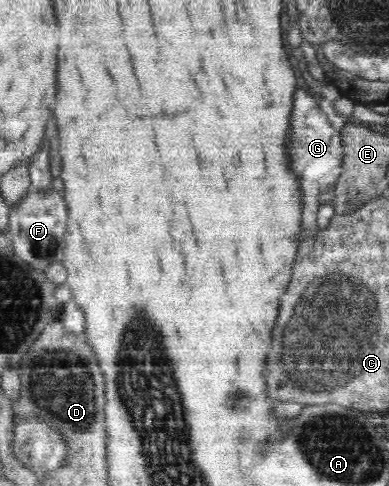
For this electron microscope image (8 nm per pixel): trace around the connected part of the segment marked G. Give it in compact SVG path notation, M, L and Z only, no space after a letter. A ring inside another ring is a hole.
M298 88L295 92L295 164L299 164L299 172L303 172L302 192L302 228L307 228L309 234L319 235L317 228L317 210L323 202L329 202L334 186L340 175L343 160L343 147L340 132L337 131L323 112L323 104L311 95L311 88Z

